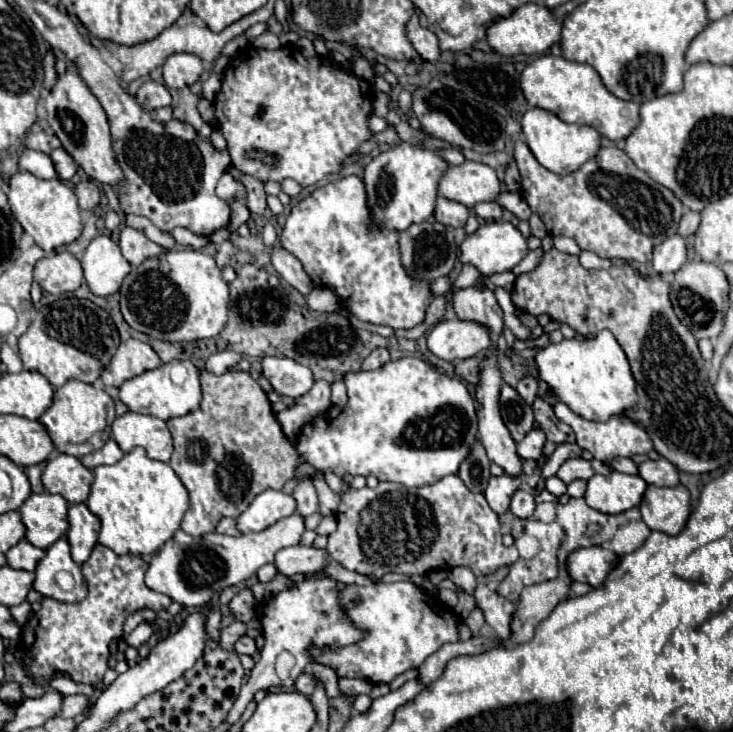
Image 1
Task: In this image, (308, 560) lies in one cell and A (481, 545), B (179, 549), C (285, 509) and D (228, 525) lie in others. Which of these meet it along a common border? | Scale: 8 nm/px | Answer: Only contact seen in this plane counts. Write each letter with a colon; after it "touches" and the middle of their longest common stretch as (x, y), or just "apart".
A: touches (328, 554)
B: touches (284, 548)
C: apart
D: apart

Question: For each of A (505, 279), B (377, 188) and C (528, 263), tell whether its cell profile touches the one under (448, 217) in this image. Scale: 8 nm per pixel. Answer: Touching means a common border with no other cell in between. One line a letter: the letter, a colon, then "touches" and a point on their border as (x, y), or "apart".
A: apart
B: touches (434, 204)
C: apart

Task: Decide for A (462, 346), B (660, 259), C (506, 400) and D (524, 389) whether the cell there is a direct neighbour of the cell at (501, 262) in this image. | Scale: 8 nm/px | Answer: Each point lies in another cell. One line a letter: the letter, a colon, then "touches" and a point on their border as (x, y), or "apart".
A: apart
B: apart
C: apart
D: apart

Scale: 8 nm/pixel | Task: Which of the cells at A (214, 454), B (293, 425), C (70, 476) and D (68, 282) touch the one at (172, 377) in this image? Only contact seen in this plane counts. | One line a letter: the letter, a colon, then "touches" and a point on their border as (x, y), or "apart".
A: touches (198, 404)
B: apart
C: apart
D: apart

